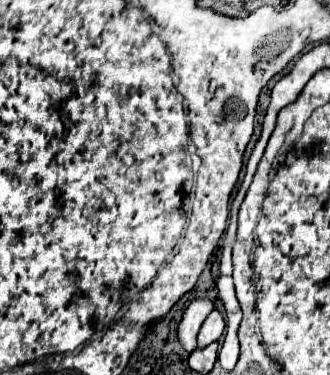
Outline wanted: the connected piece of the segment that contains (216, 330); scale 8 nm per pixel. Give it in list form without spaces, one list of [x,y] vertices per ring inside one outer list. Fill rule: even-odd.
[[[213,310],[213,312],[207,316],[207,320],[203,322],[201,330],[199,330],[199,348],[205,348],[205,346],[209,346],[211,342],[217,342],[219,336],[223,334],[223,330],[225,330],[225,322],[223,322],[221,312]]]

